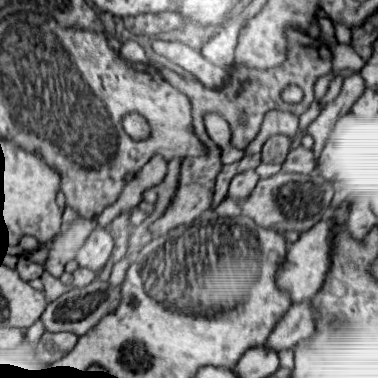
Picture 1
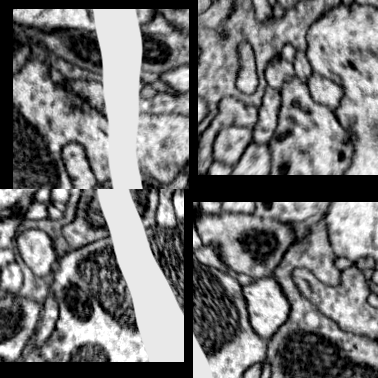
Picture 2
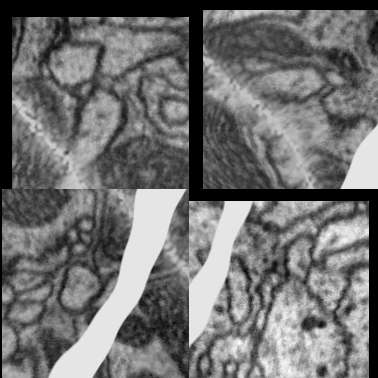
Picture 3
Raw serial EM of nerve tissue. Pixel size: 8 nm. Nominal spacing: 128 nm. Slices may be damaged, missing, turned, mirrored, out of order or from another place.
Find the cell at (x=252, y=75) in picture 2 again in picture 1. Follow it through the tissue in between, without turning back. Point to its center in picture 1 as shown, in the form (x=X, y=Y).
(x=294, y=94)

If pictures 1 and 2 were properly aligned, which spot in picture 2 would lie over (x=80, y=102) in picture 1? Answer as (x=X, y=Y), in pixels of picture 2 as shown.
(x=18, y=137)

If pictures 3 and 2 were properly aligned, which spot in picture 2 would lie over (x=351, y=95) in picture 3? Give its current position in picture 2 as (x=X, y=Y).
(x=169, y=96)

